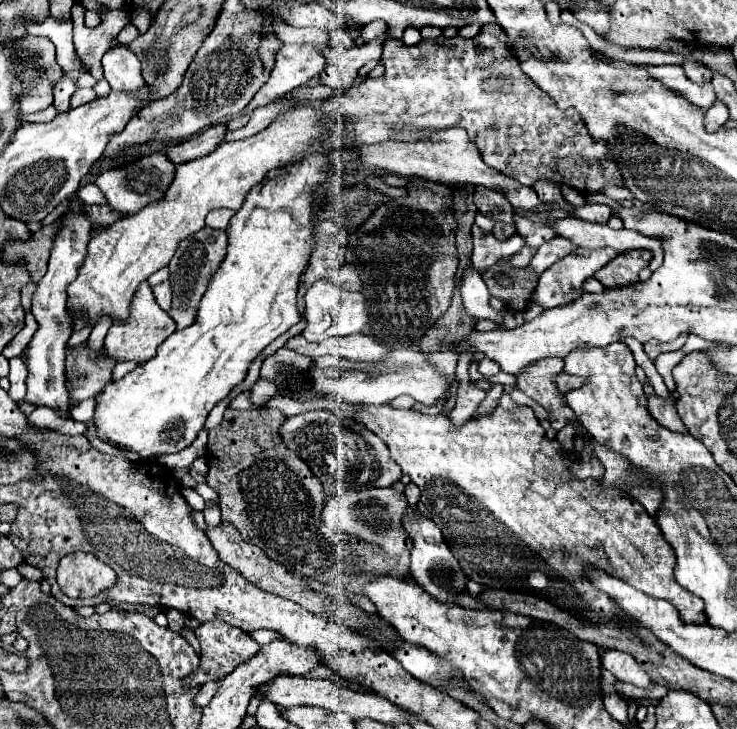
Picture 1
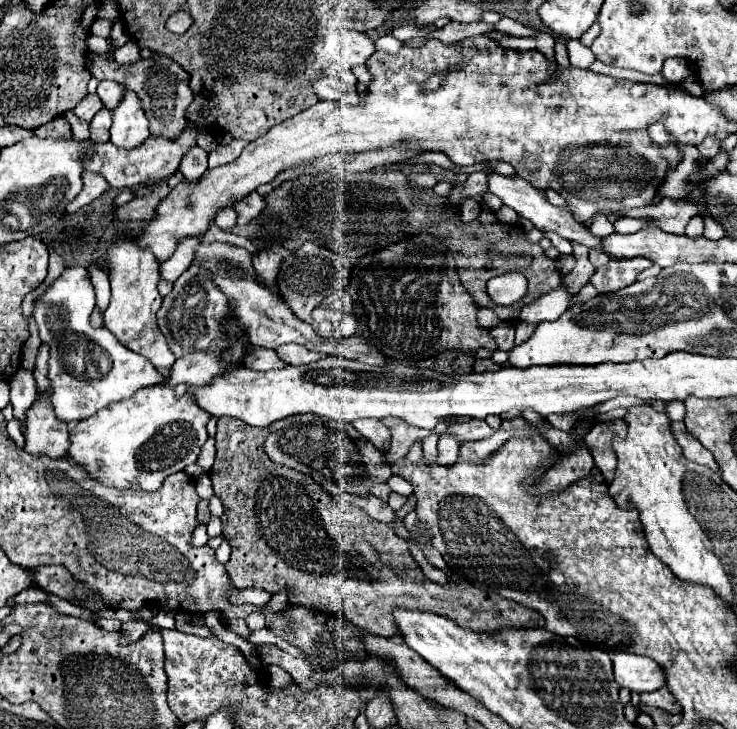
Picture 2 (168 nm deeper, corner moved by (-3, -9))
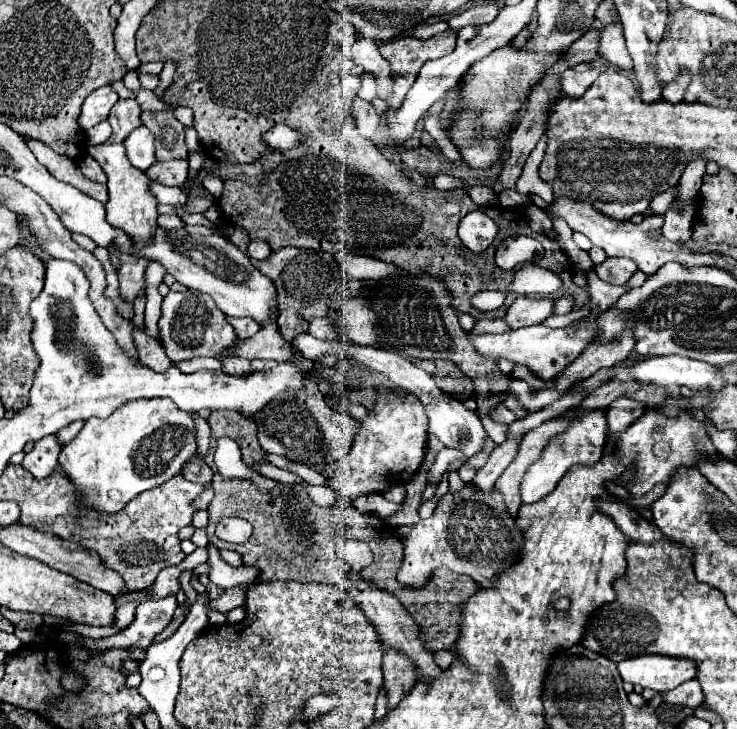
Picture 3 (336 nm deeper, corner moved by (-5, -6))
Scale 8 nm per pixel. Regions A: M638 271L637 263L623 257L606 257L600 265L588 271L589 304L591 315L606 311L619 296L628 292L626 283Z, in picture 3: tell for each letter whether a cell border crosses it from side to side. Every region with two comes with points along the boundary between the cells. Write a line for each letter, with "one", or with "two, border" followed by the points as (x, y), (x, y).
A: two, border (594, 269), (595, 274), (602, 280), (614, 285), (625, 285)

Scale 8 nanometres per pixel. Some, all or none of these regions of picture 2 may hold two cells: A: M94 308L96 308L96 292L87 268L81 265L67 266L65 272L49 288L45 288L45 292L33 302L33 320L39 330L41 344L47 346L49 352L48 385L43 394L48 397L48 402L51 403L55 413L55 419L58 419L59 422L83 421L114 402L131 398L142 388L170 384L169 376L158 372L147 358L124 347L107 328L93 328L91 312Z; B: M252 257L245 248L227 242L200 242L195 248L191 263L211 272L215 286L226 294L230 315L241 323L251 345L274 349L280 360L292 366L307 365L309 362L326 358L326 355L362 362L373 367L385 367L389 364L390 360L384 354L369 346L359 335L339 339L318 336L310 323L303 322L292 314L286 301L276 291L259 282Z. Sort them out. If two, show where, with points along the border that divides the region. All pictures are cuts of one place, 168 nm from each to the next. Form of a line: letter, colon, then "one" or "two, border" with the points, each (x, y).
A: one
B: two, border (274, 349), (278, 345), (291, 342), (304, 345), (308, 349), (325, 355)

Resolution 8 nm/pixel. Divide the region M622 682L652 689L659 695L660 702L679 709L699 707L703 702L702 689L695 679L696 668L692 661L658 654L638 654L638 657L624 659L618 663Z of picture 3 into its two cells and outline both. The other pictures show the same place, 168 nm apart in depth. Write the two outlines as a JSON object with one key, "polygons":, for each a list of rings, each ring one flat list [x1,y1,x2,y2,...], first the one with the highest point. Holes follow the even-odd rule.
{"polygons":[[[638,654,618,663,622,682,652,689,657,695,695,678,692,661,658,654]],[[695,678,663,692,659,695,659,699,662,704,679,709,684,707,696,708,704,703,702,689]]]}

